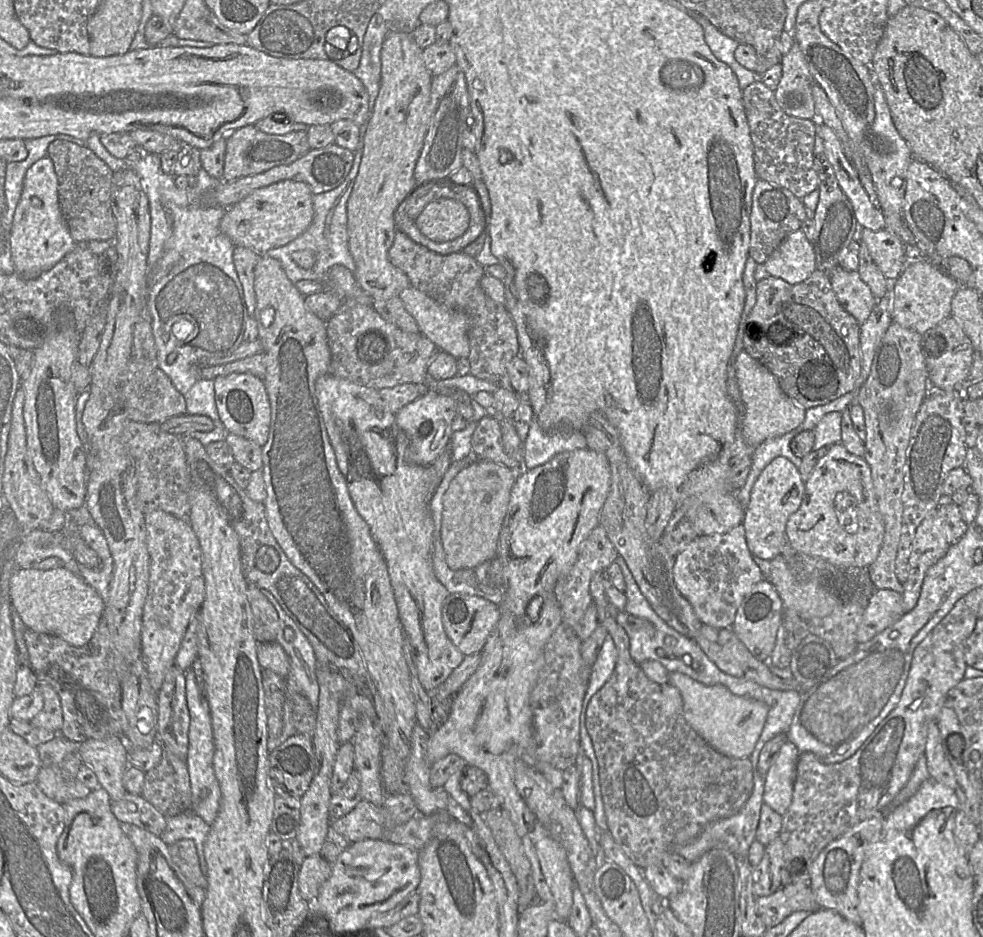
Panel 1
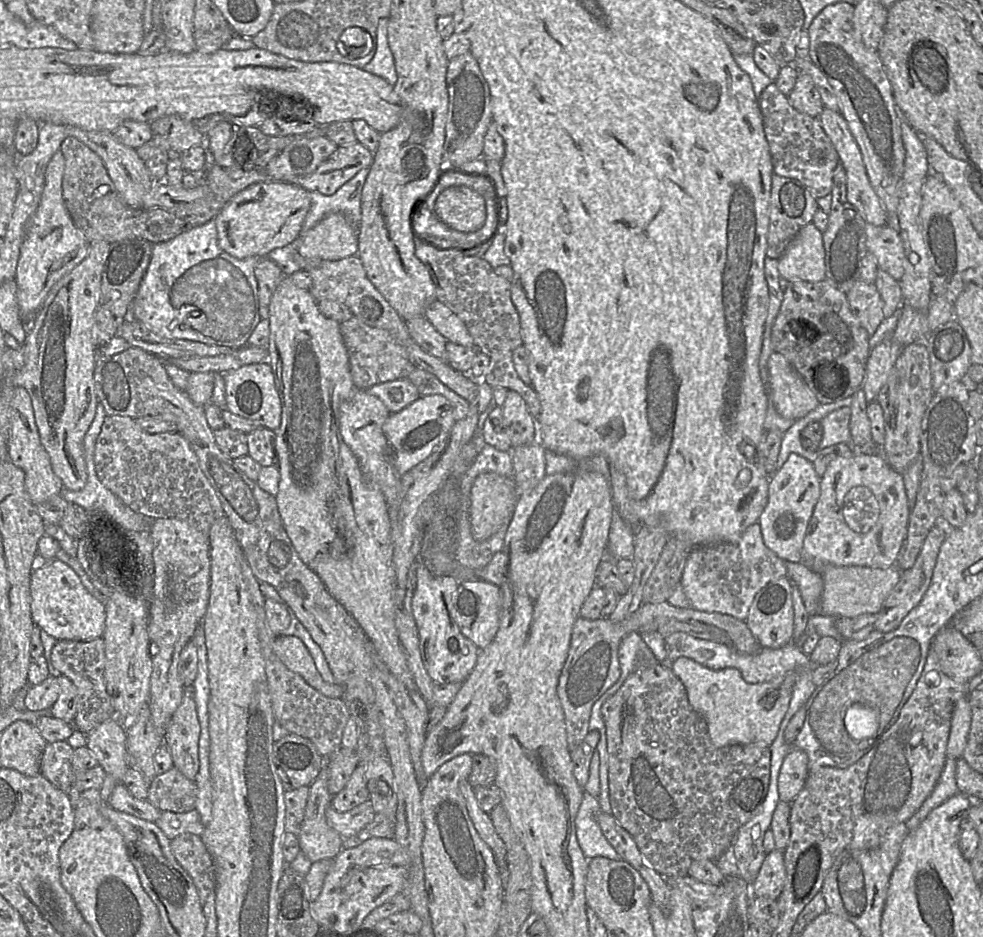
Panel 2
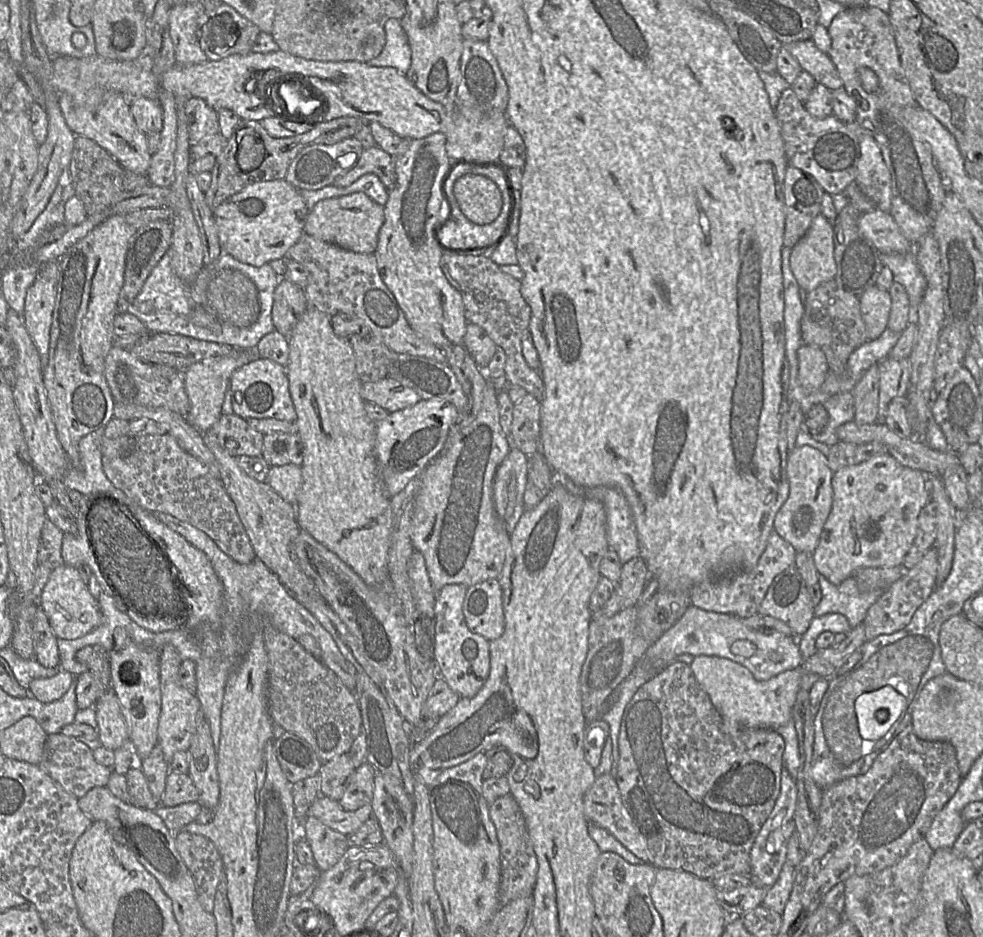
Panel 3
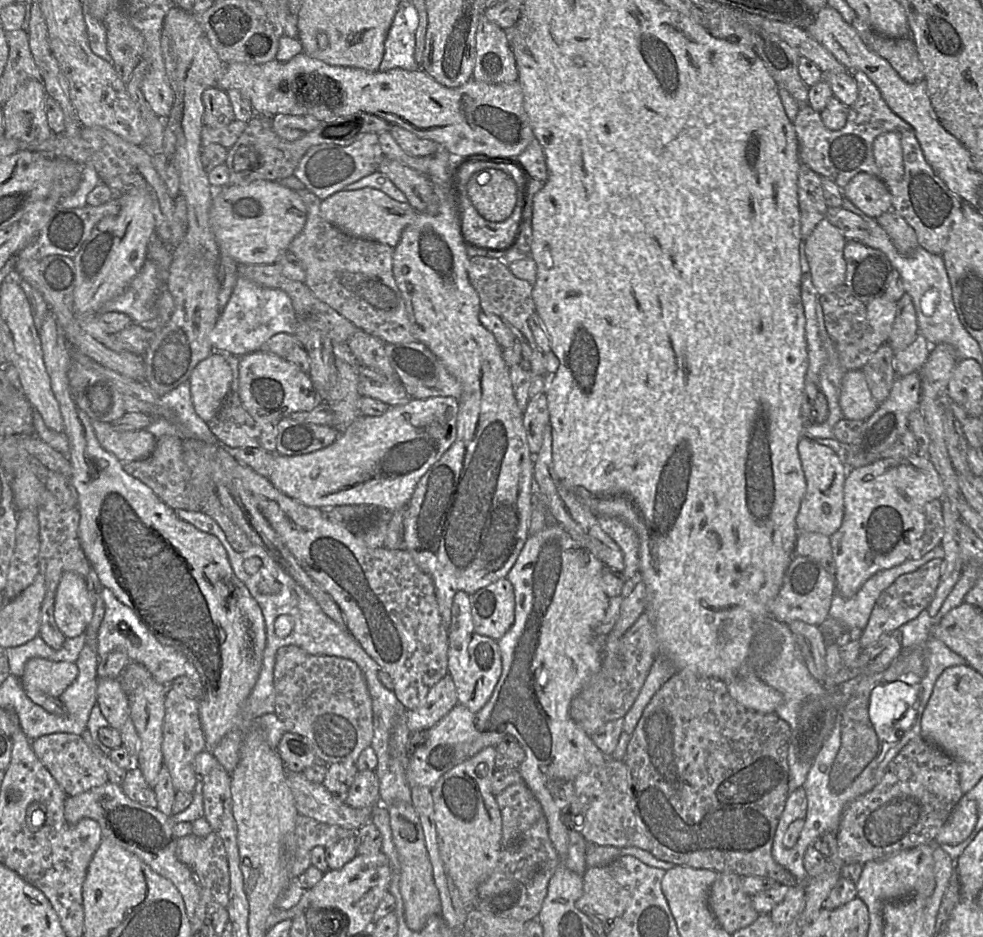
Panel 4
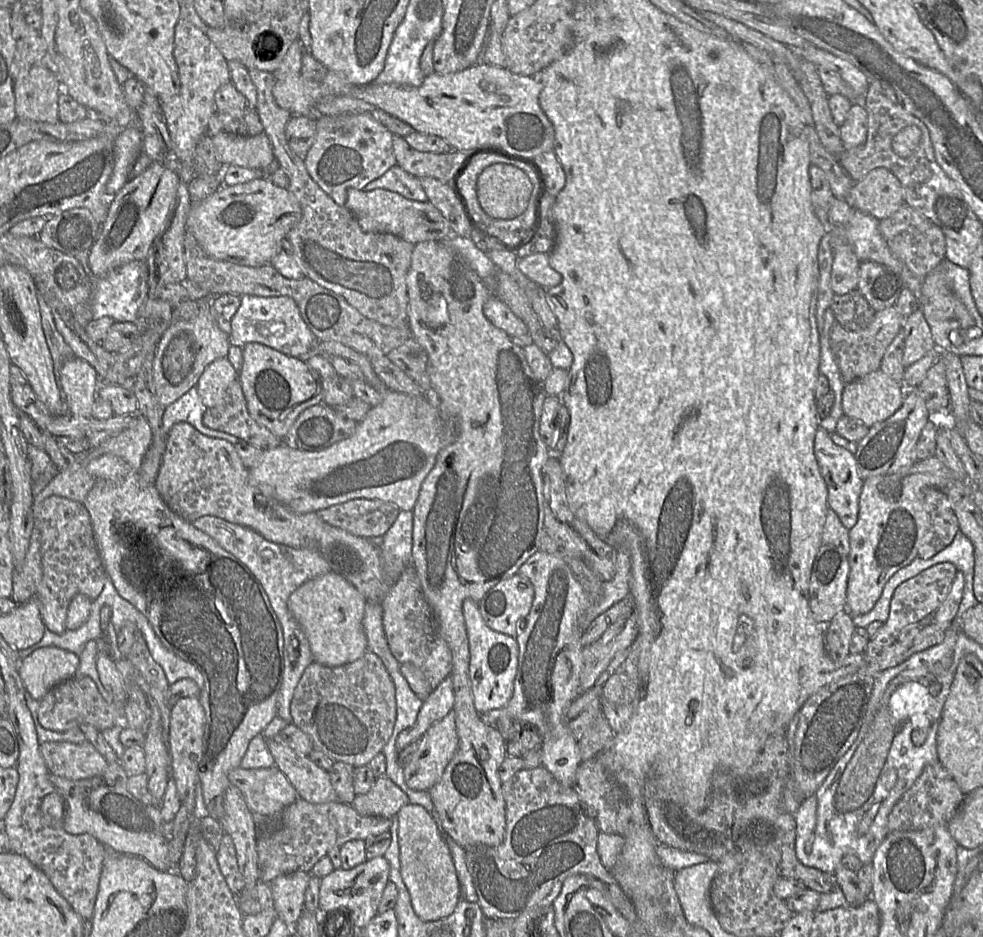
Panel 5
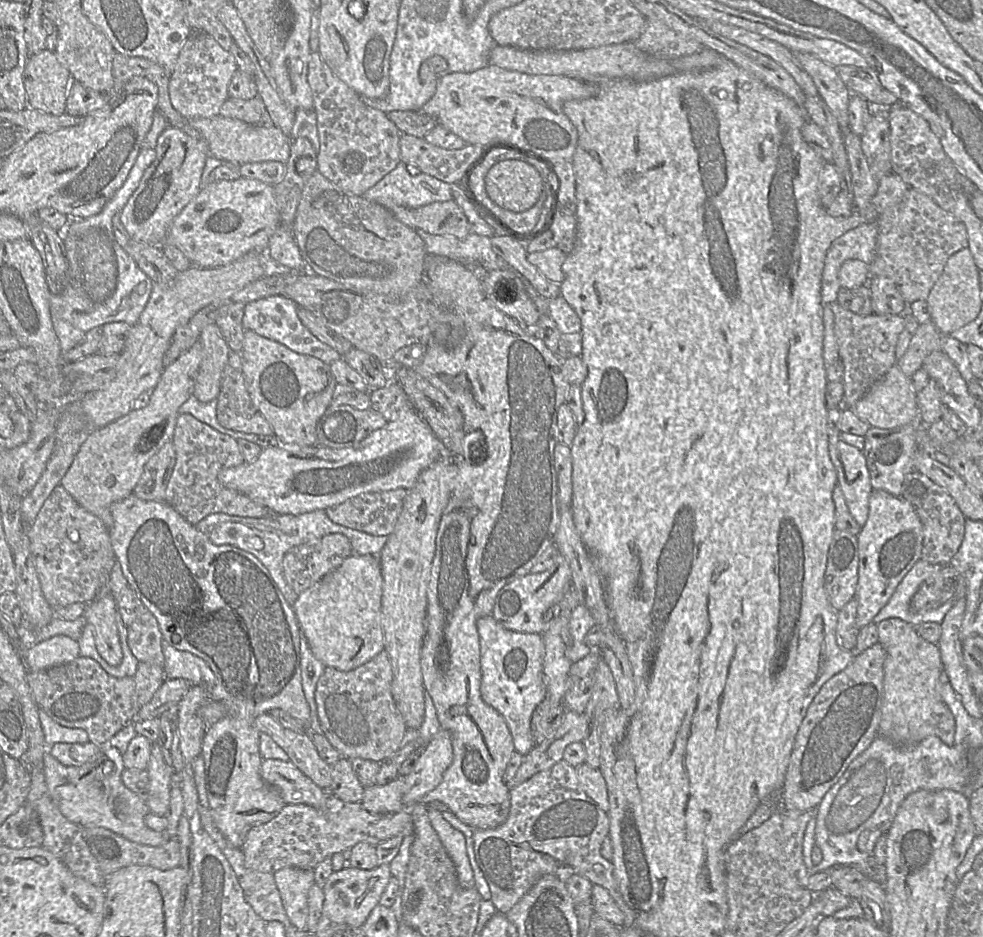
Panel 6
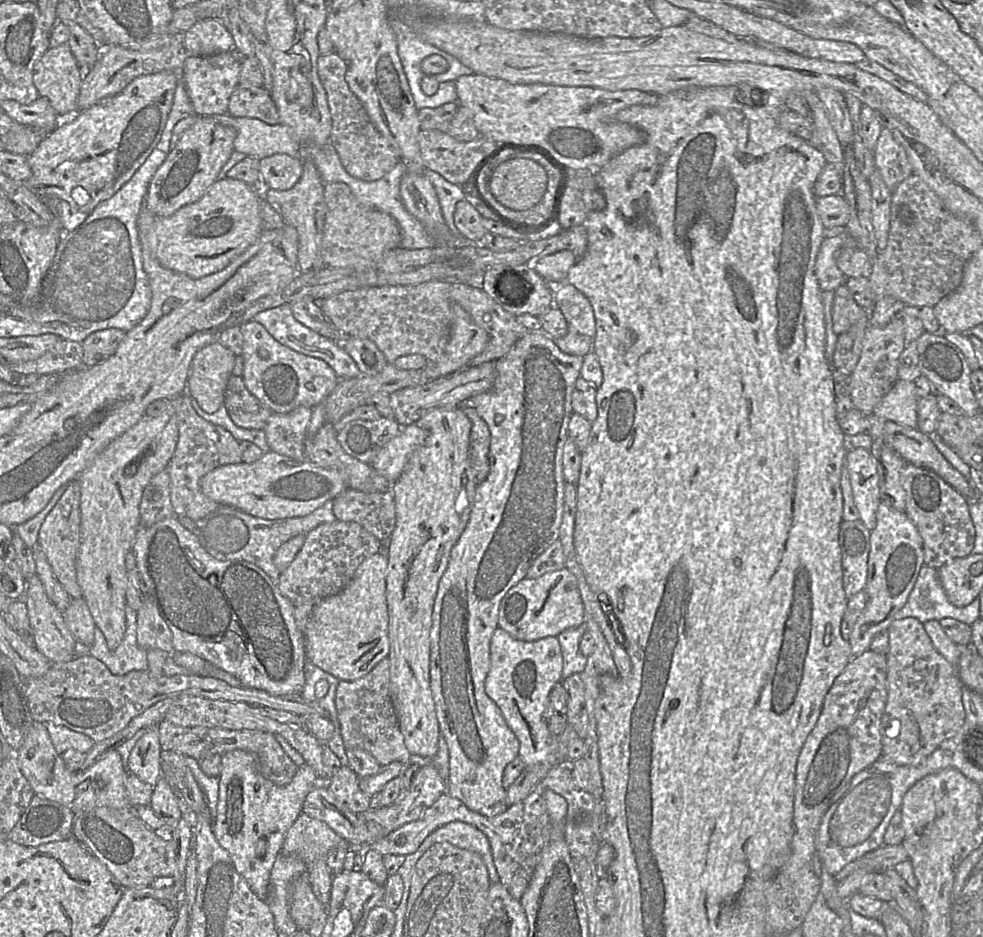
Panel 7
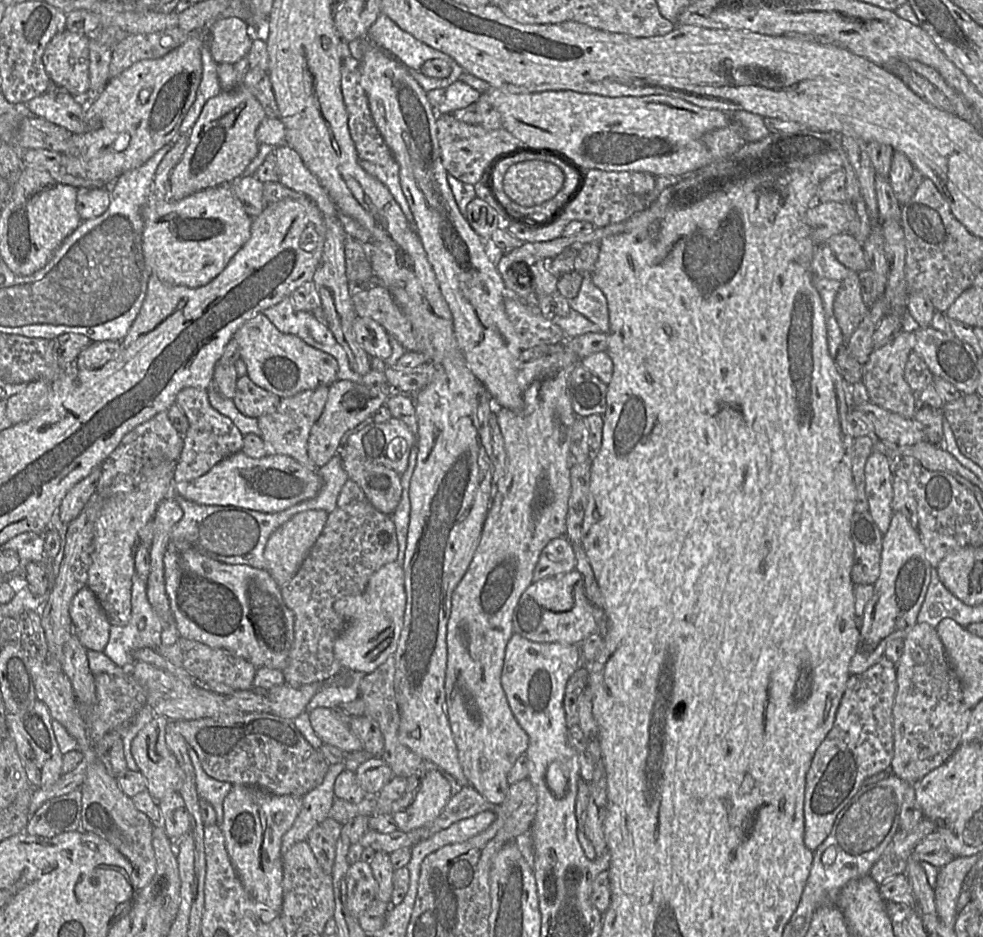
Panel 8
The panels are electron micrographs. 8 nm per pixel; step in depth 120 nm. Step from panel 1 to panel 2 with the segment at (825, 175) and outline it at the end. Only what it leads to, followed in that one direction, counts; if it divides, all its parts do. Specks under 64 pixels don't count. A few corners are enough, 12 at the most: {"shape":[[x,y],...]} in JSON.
{"shape":[[833,172],[822,232],[825,280],[845,294],[861,280],[866,222]]}

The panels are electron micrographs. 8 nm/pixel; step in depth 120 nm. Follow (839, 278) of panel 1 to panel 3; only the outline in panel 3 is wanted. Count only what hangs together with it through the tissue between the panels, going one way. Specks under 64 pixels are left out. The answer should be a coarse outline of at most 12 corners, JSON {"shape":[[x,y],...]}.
{"shape":[[874,286],[858,300],[868,340],[888,328],[890,294]]}

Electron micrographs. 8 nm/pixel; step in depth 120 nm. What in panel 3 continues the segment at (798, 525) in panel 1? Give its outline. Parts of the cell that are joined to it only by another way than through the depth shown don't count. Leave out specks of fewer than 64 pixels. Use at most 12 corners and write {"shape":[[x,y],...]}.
{"shape":[[883,454],[838,469],[812,552],[840,584],[901,566],[929,476]]}

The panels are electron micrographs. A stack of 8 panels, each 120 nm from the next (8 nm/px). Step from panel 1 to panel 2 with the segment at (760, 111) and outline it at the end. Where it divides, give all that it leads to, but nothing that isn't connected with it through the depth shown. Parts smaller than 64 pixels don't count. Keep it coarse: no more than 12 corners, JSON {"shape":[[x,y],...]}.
{"shape":[[774,83],[758,104],[773,174],[829,195],[840,160],[819,117]]}

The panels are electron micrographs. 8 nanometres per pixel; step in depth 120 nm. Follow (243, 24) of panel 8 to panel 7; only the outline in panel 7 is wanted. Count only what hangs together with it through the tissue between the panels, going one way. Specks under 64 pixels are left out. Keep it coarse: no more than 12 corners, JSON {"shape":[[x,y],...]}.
{"shape":[[216,18],[182,34],[188,56],[235,52],[232,34]]}

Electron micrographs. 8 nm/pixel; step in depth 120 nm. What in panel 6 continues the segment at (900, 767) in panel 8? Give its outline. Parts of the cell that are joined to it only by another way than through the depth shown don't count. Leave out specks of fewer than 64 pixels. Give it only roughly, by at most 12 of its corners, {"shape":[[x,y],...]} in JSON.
{"shape":[[901,619],[881,621],[886,652],[878,735],[902,747],[955,718],[937,690],[939,647]]}

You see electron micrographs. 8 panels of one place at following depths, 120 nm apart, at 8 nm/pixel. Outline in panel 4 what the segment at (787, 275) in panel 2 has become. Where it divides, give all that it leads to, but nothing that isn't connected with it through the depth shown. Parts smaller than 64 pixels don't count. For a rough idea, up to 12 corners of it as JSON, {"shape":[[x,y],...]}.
{"shape":[[826,218],[804,240],[819,295],[844,285],[847,239]]}

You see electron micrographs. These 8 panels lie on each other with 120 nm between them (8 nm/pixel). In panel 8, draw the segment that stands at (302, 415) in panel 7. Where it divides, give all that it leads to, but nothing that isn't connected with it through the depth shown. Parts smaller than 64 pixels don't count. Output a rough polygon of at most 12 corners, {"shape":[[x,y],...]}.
{"shape":[[329,386],[281,398],[258,418],[266,454],[317,467],[308,455],[311,428]]}

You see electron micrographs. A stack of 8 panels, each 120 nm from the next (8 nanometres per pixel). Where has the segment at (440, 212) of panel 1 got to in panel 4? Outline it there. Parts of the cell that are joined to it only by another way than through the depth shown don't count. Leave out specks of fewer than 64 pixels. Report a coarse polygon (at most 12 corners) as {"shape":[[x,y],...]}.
{"shape":[[486,167],[466,193],[487,221],[513,212],[518,188],[505,172]]}

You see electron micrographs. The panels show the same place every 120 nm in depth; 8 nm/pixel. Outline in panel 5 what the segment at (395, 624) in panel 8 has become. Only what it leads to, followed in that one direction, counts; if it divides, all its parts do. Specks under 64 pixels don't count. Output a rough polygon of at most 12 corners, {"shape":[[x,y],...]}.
{"shape":[[330,570],[287,604],[316,662],[352,663],[368,652],[367,602]]}

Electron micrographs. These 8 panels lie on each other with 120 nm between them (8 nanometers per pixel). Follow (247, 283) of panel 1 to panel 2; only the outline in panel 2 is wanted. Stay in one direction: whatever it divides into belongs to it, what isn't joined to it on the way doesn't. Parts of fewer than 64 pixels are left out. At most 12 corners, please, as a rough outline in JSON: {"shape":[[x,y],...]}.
{"shape":[[259,257],[259,315],[268,320],[271,298],[286,275]]}

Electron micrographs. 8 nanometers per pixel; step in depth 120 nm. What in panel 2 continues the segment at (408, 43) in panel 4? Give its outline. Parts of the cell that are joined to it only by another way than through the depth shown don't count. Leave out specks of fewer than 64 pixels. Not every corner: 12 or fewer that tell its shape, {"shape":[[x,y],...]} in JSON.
{"shape":[[388,18],[376,31],[376,50],[363,69],[394,85],[394,57],[388,44]]}

